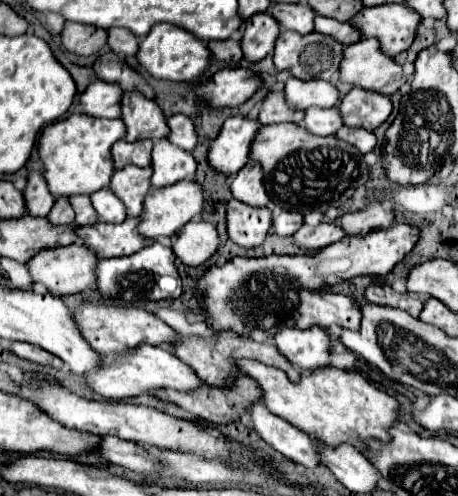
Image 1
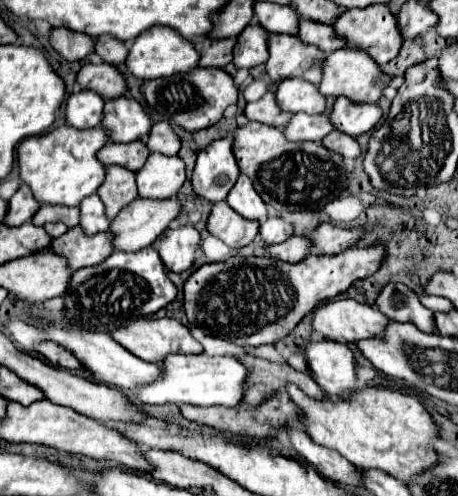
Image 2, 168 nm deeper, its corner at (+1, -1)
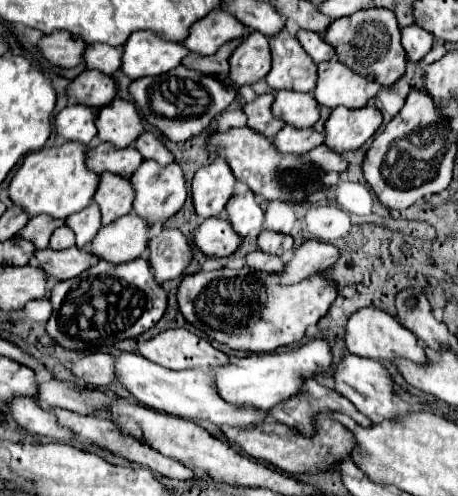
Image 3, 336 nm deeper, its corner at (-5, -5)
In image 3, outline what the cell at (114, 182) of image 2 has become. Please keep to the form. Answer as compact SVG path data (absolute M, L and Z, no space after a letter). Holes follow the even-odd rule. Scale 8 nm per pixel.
M101 173L93 201L101 209L101 223L109 225L111 221L131 213L133 201L131 183L123 181L121 177L115 177L113 173Z

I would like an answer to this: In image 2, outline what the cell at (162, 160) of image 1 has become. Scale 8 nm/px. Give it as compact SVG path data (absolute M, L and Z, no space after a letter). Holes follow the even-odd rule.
M151 153L147 163L137 171L137 187L141 197L167 199L185 183L185 163L181 157Z

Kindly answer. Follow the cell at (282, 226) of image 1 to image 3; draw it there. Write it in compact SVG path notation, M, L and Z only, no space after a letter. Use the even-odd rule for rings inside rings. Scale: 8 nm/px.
M261 231L257 237L257 249L263 253L287 257L293 249L293 237L283 233L273 233L273 231Z

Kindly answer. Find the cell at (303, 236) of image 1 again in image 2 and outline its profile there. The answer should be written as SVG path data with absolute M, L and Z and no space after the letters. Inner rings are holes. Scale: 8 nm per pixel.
M289 237L283 243L277 245L269 245L265 249L265 255L271 259L279 259L279 261L287 261L287 263L295 263L295 261L303 261L307 255L311 255L311 239L309 237Z

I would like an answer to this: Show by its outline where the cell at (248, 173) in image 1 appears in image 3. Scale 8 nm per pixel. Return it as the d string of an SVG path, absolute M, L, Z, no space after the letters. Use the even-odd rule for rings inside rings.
M247 191L245 195L233 195L225 205L225 211L233 231L239 237L247 237L251 231L259 231L265 217L263 209L255 201L255 193L251 191Z

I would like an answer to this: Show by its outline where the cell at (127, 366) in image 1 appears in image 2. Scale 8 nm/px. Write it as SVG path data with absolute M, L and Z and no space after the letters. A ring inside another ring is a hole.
M169 355L161 363L161 375L147 385L133 389L135 403L191 403L191 405L223 405L233 407L241 403L245 367L235 357L209 357L209 355Z

